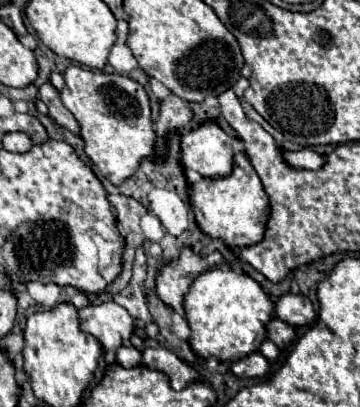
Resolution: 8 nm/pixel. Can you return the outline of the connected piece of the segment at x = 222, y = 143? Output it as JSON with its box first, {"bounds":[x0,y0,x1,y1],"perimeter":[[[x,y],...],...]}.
{"bounds":[182,121,234,177],"perimeter":[[[206,121],[182,135],[182,163],[196,169],[202,177],[228,177],[234,163],[232,141],[234,139],[226,135],[218,123]]]}

